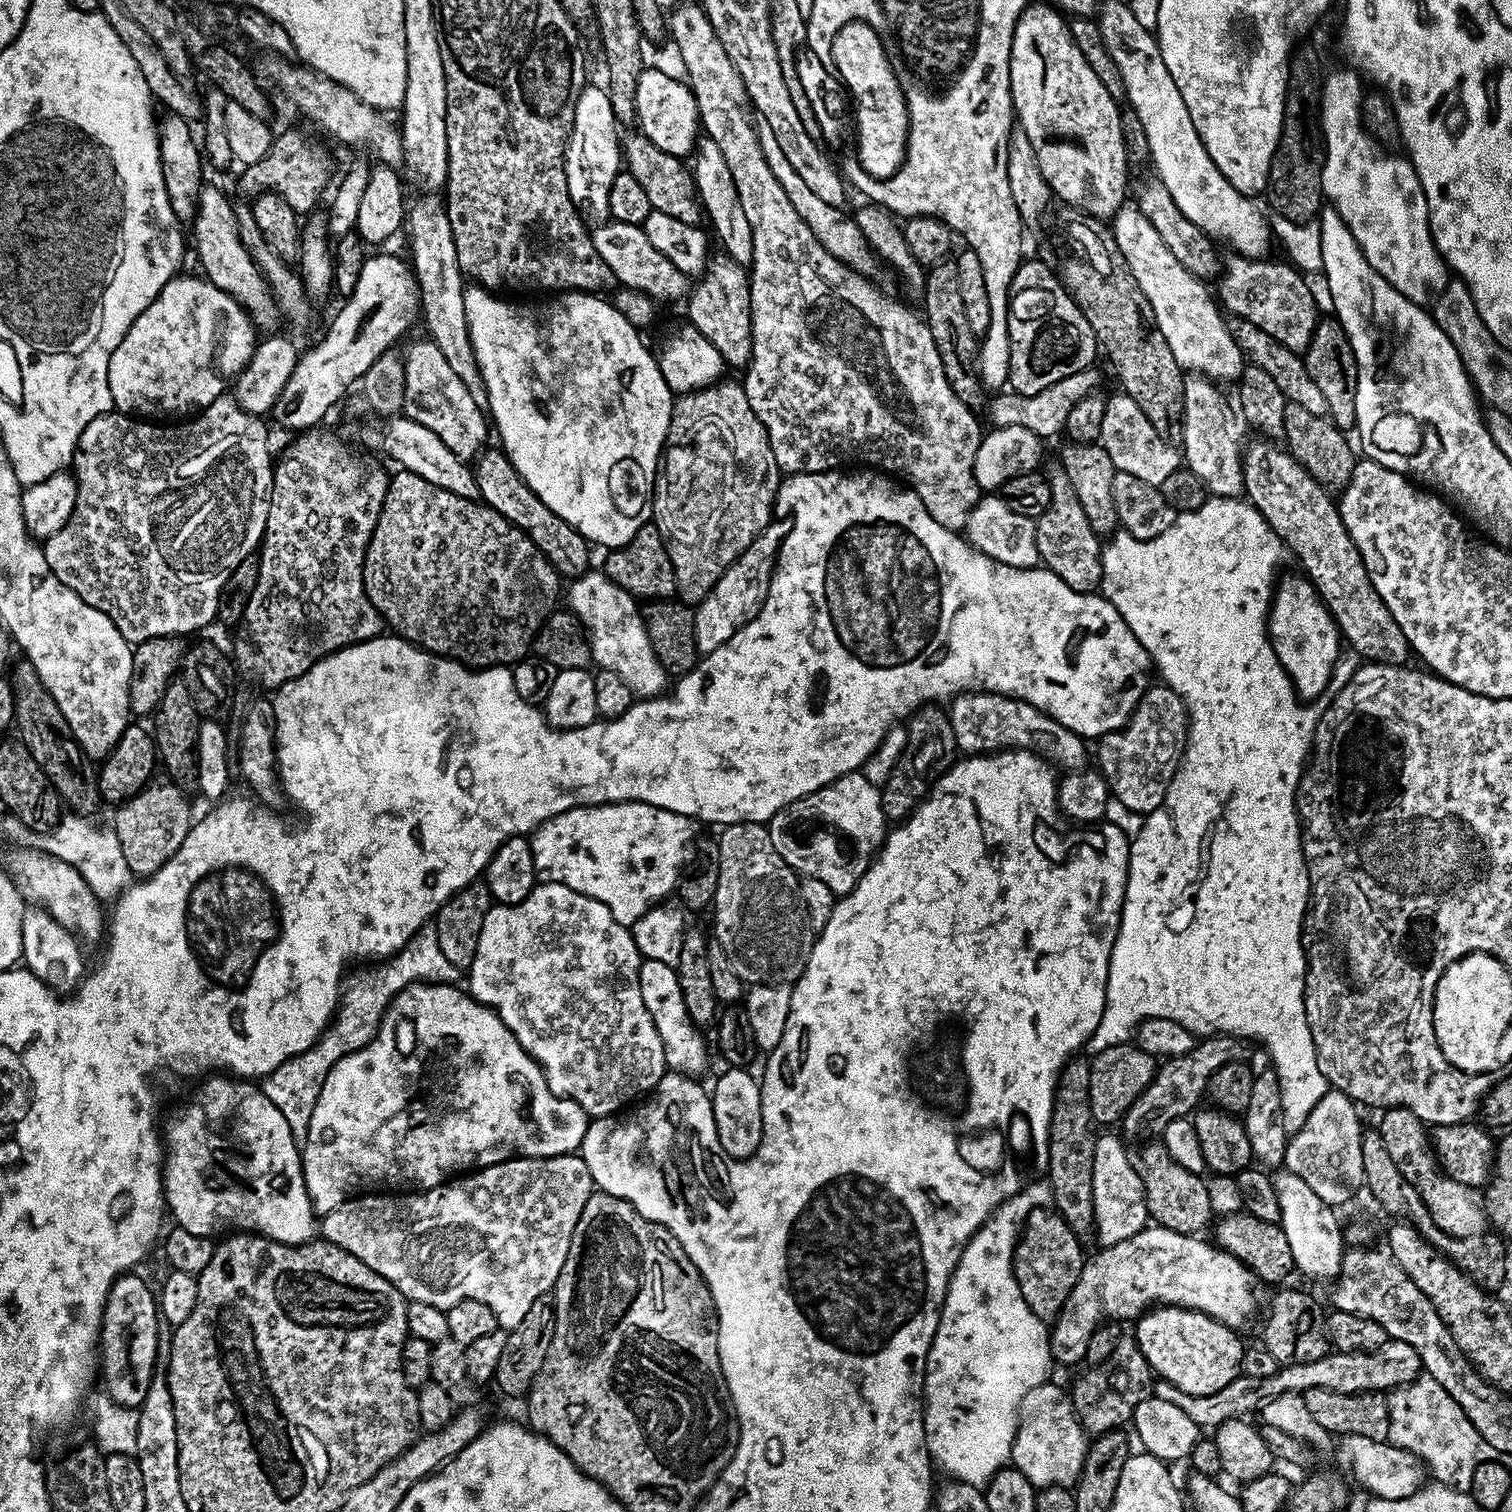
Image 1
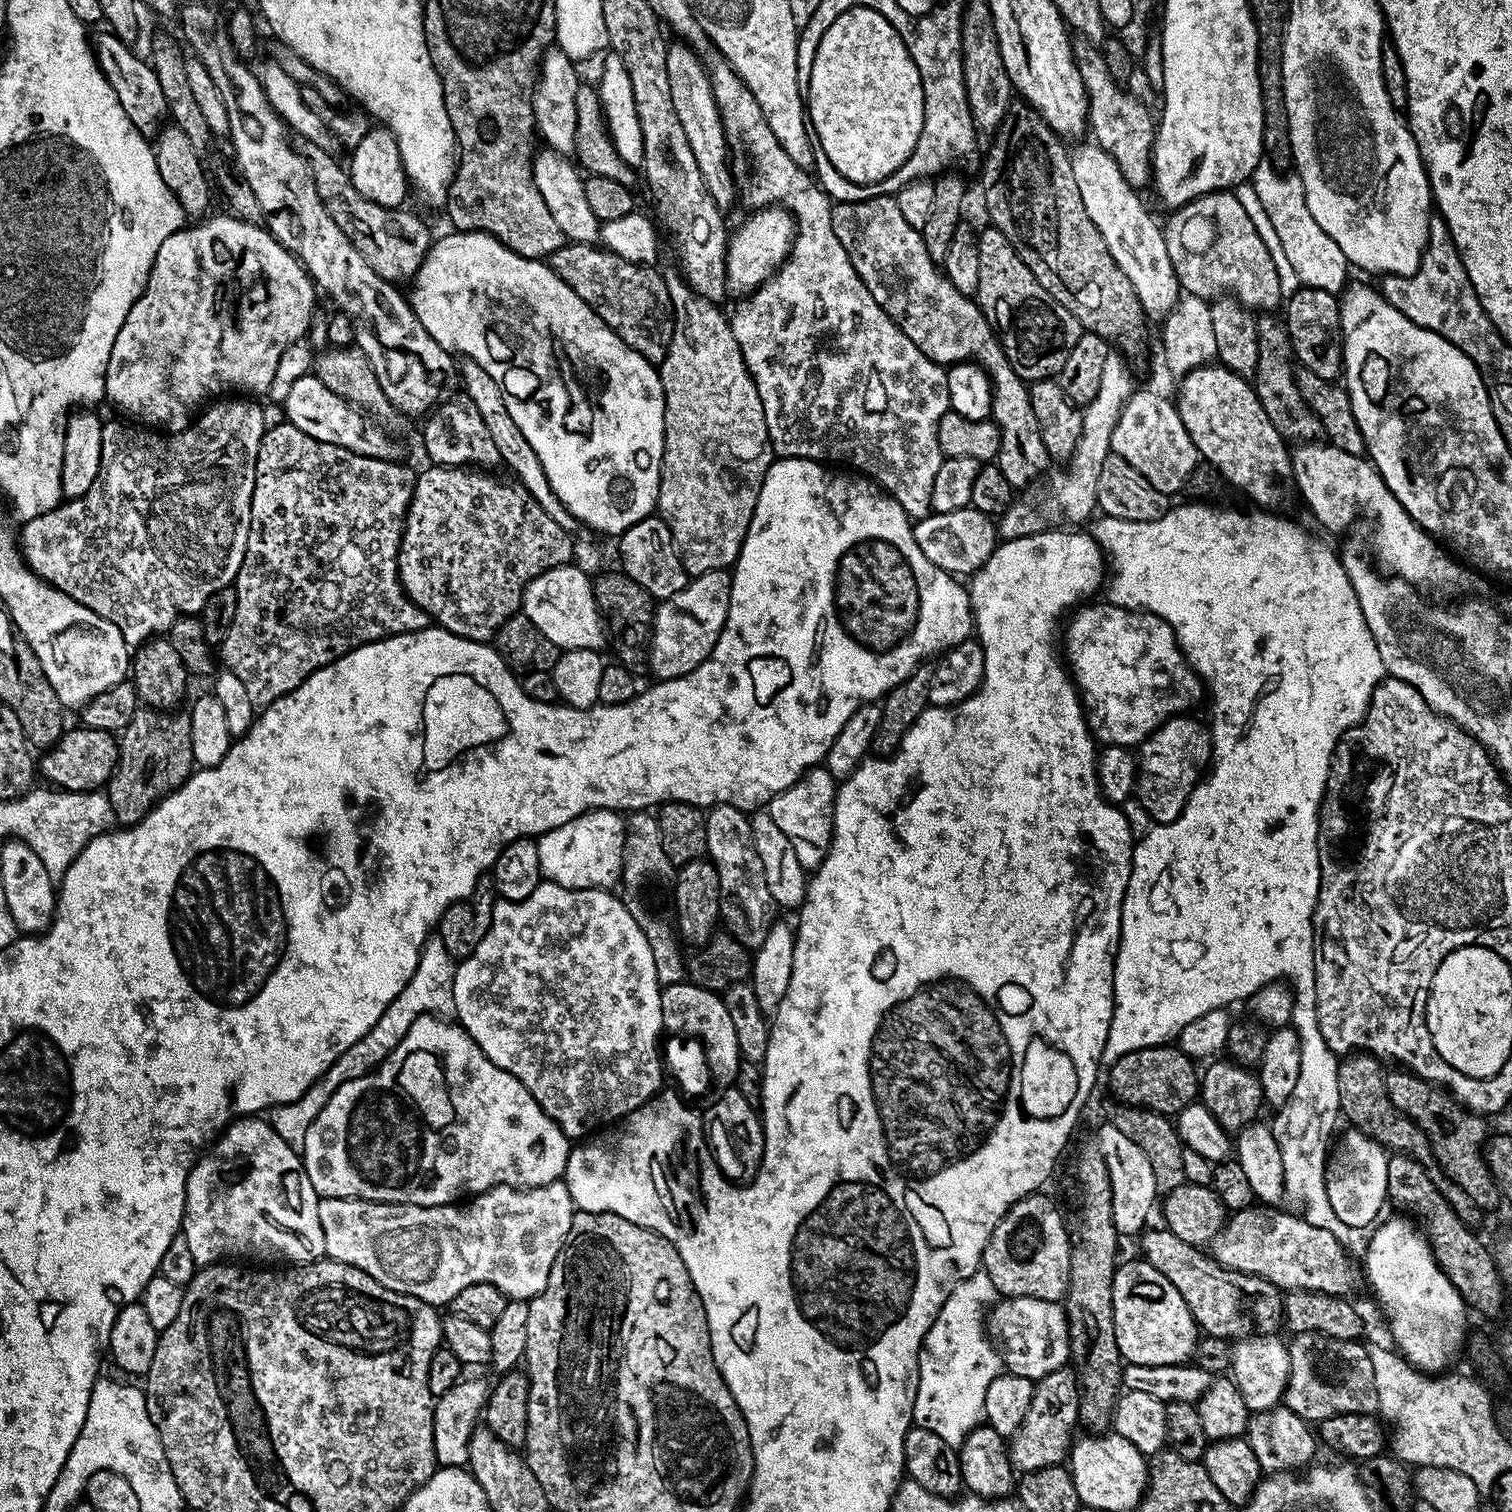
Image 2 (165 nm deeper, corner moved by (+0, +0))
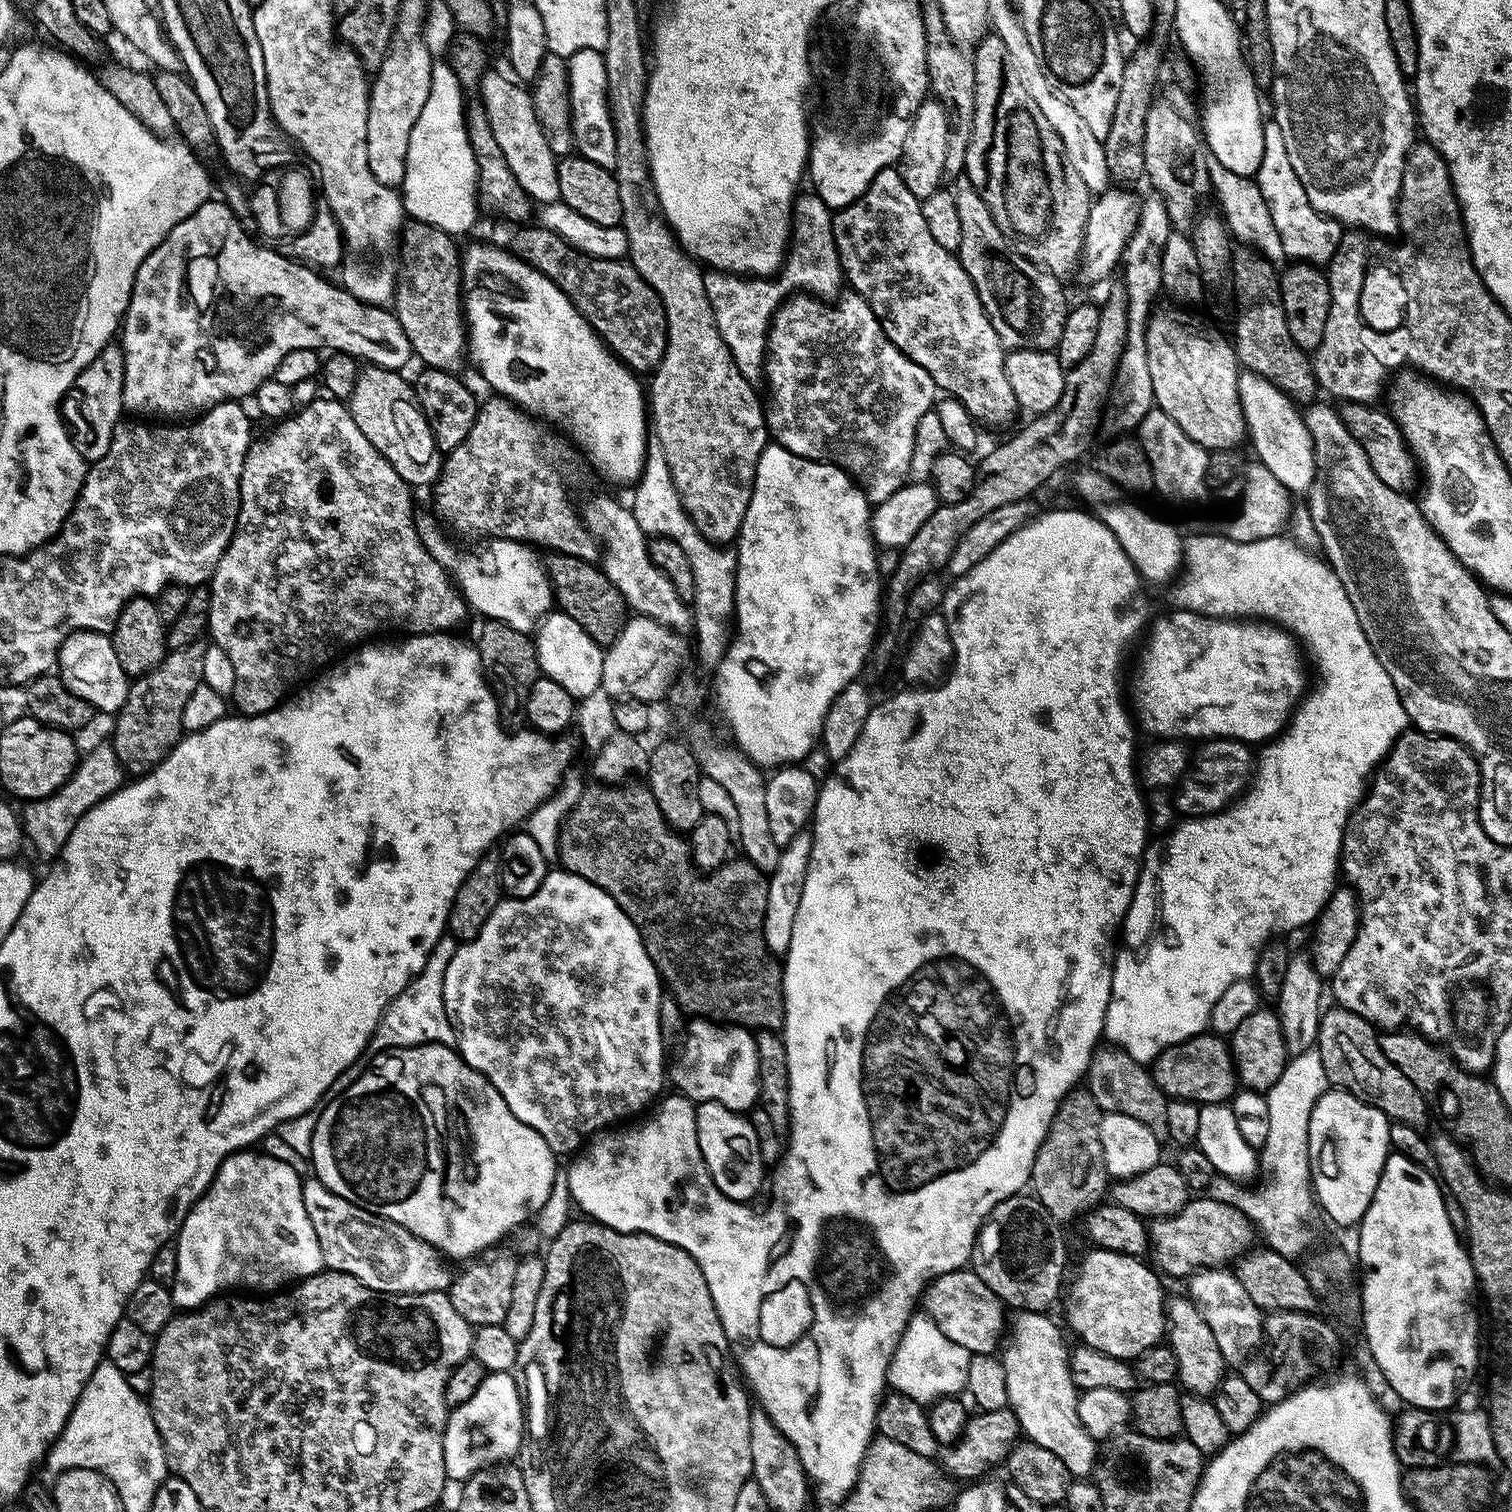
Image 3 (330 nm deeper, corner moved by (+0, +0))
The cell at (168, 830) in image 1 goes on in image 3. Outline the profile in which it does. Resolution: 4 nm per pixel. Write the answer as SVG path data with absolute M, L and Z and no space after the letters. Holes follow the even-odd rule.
M203 639L194 641L190 646L171 649L158 667L144 676L135 677L129 683L128 697L119 712L115 713L116 725L113 726L112 737L110 737L112 748L118 754L118 762L129 777L144 776L153 768L157 768L170 755L172 747L185 735L182 726L182 710L186 710L186 701L189 700L190 694L194 694L194 690L198 690L198 686L204 682L202 661L206 659L207 649L208 644Z

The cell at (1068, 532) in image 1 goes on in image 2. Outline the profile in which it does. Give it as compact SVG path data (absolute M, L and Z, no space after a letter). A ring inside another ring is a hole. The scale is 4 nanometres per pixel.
M885 194L871 196L868 200L846 200L837 203L832 210L834 234L838 234L838 242L842 242L842 250L850 258L858 278L870 290L874 302L886 310L886 314L936 364L951 366L965 362L975 362L988 373L992 381L992 415L993 424L1000 432L996 467L1013 482L1036 482L1049 471L1050 457L1046 445L1042 443L1042 430L1038 430L1038 418L1034 418L1034 406L1030 402L1029 385L1014 374L1014 366L1006 358L1004 348L1000 345L997 333L990 323L989 317L981 312L980 305L973 297L964 296L949 282L943 271L932 261L926 250L921 229L910 226L906 218L898 210L895 195Z

